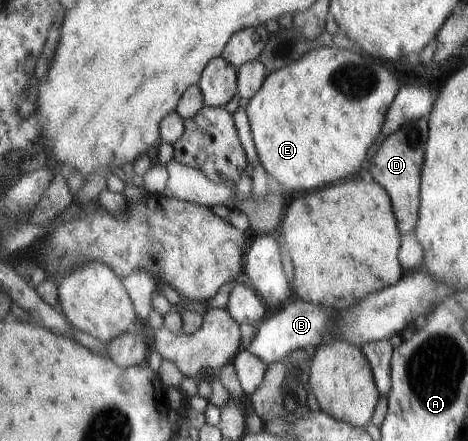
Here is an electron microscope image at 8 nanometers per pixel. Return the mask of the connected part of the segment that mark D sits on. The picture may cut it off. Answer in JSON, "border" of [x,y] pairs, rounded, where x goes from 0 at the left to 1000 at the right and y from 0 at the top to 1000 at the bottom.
{"border":[[[912,268],[876,274],[840,306],[814,322],[814,331],[788,367],[788,390],[833,444],[840,485],[853,526],[882,533],[897,463],[897,395],[906,370],[910,317],[915,315]]]}

